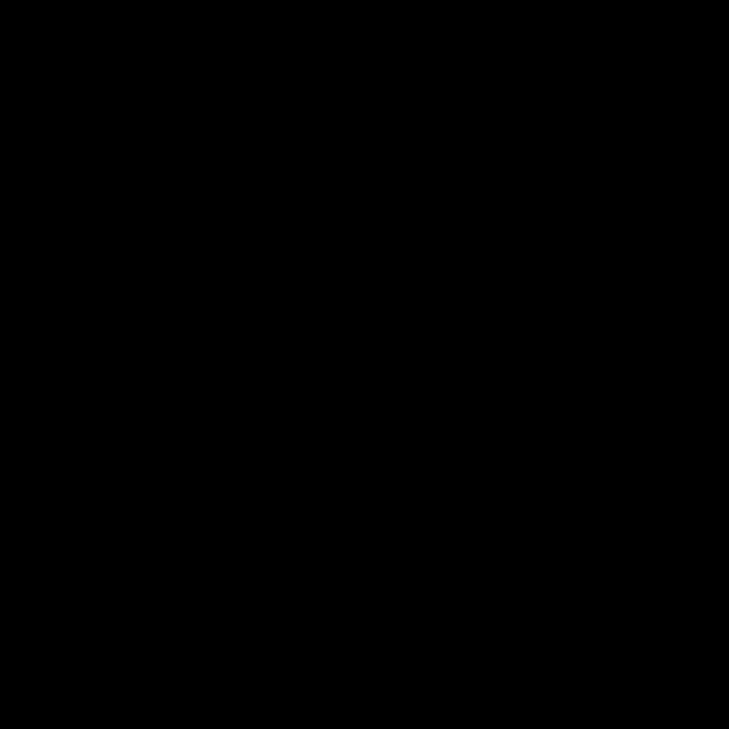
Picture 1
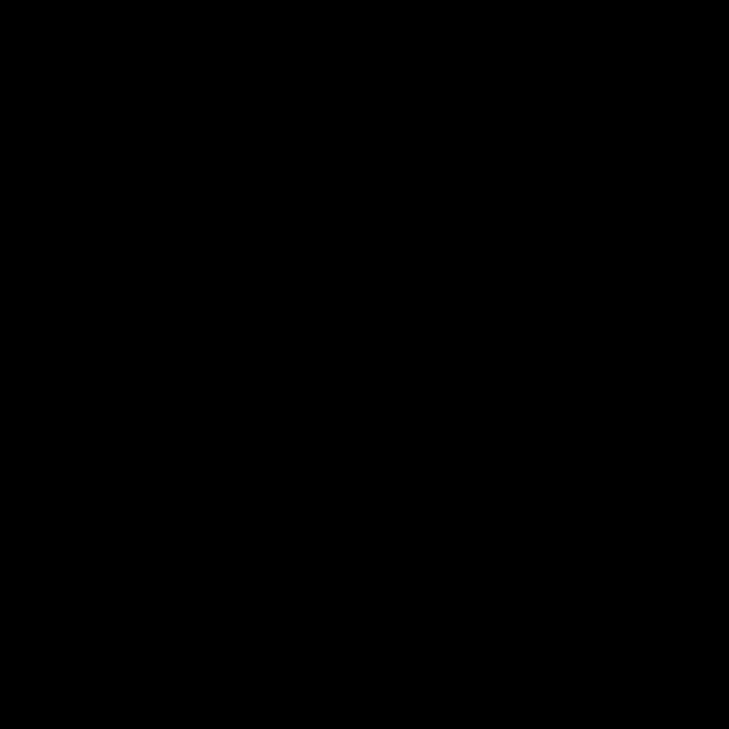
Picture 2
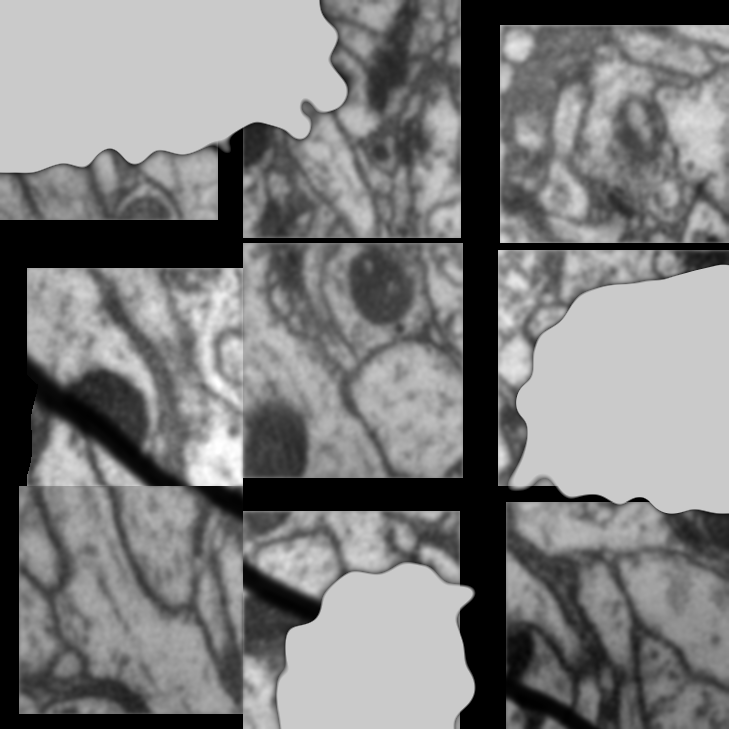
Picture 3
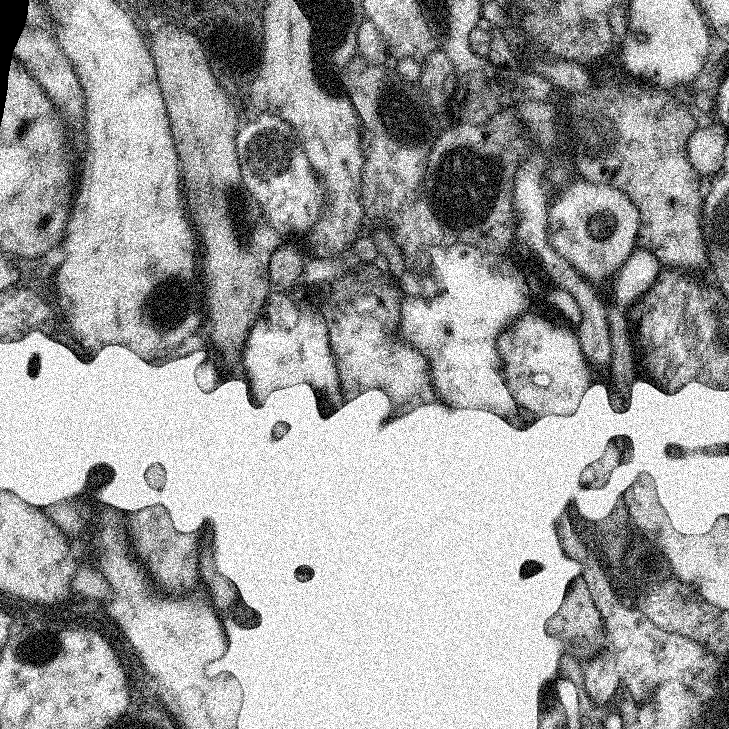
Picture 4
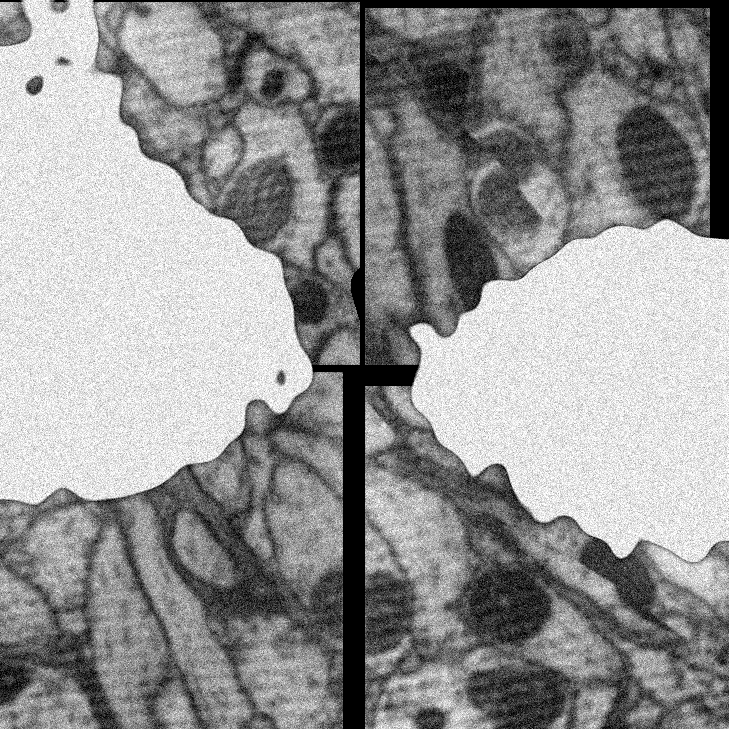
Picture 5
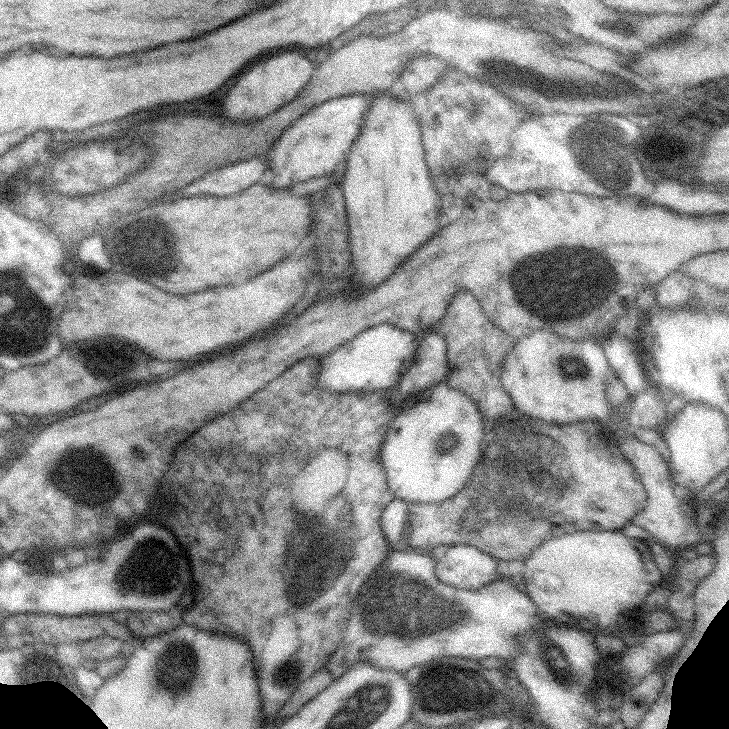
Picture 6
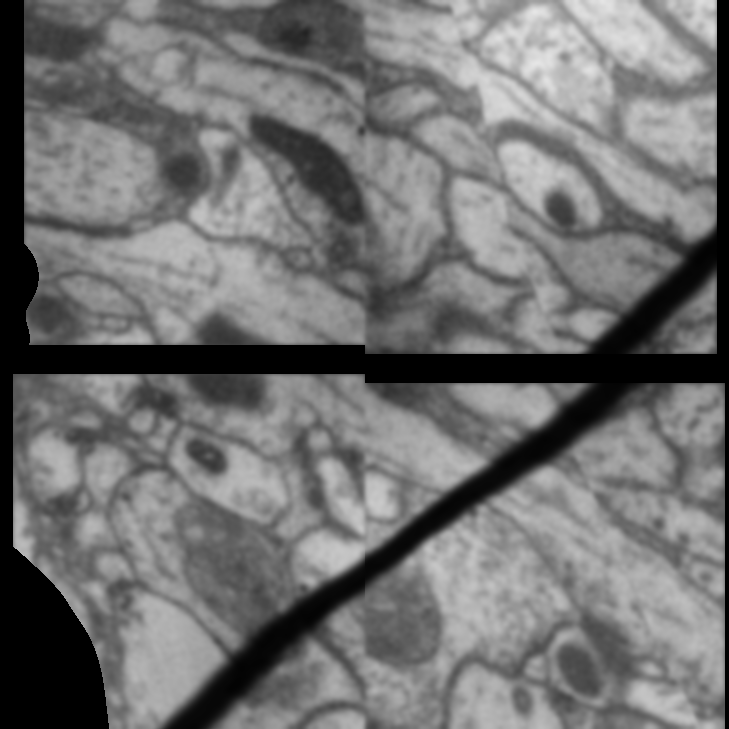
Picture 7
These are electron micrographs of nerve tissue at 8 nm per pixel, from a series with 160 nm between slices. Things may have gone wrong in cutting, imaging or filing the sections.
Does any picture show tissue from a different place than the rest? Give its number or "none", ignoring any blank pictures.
none

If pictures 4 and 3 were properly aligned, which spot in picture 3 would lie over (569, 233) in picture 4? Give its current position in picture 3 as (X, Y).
(526, 338)

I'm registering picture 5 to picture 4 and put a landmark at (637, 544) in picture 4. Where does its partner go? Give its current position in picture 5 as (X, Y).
(591, 553)

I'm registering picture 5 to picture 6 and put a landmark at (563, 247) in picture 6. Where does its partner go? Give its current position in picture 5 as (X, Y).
(624, 179)

